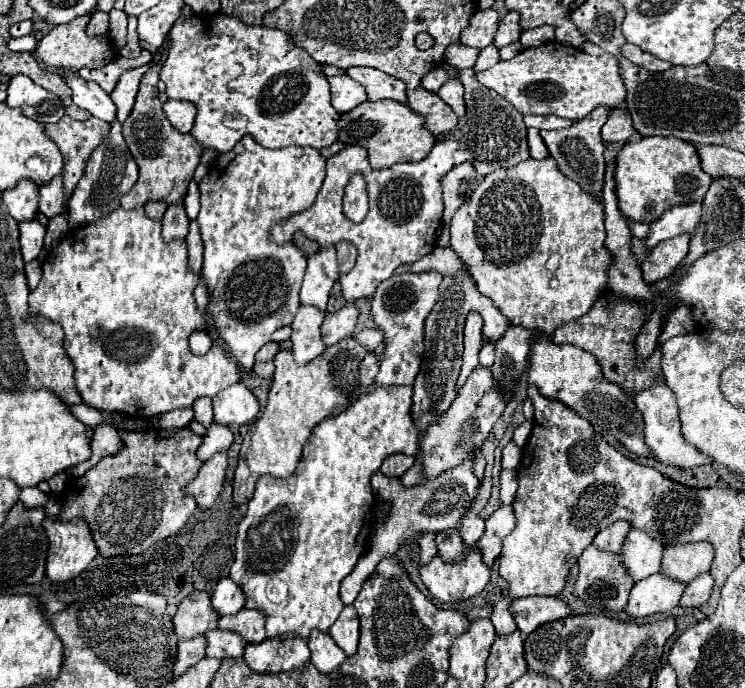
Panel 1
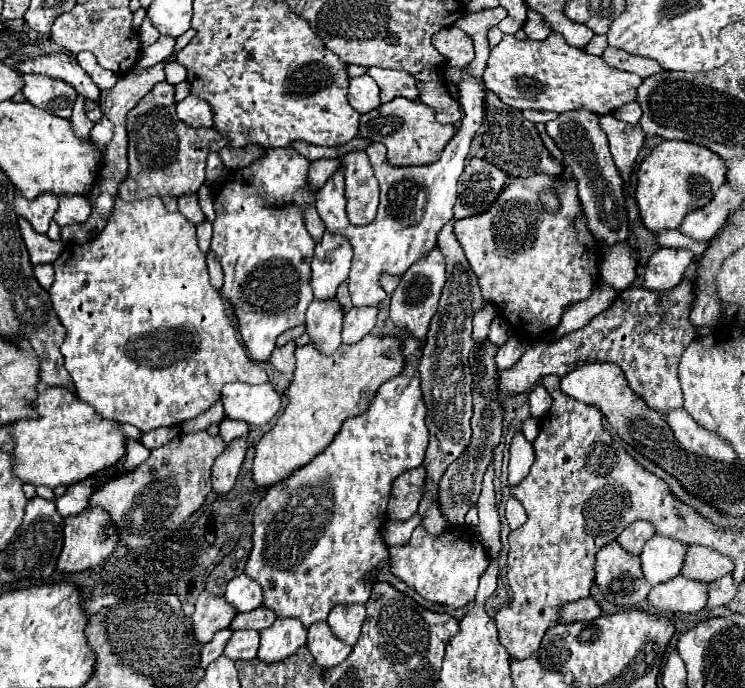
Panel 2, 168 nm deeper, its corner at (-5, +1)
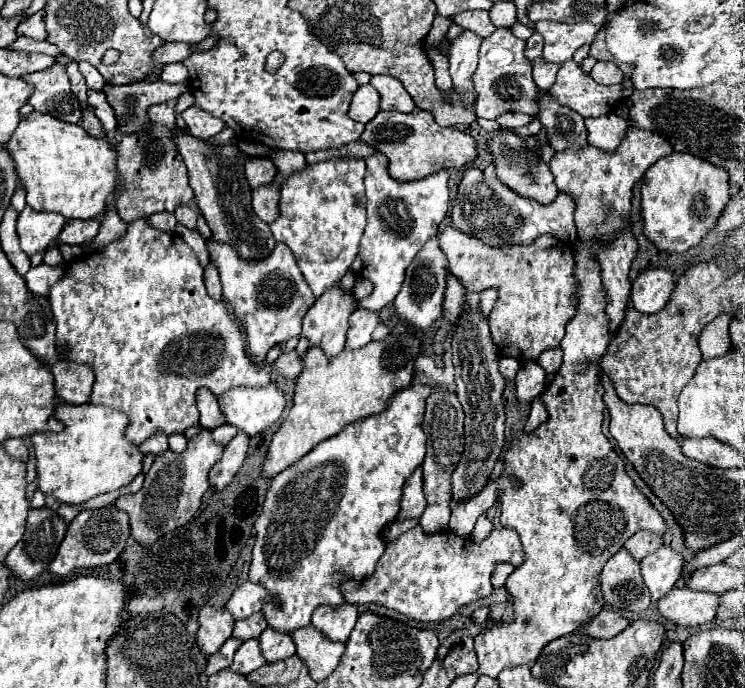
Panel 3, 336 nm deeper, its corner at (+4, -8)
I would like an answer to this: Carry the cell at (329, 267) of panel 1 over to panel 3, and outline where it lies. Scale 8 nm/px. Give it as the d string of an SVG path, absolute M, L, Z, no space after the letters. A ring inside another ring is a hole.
M331 158L321 164L307 166L303 172L281 184L281 214L271 224L271 232L277 242L285 242L293 250L315 298L319 298L327 288L339 284L341 276L357 256L359 238L367 222L363 176L363 158Z

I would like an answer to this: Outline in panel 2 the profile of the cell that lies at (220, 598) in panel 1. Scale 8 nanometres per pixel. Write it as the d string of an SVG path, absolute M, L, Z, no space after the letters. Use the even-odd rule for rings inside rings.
M248 575L234 577L224 593L226 601L232 603L238 611L252 611L262 605L262 587Z

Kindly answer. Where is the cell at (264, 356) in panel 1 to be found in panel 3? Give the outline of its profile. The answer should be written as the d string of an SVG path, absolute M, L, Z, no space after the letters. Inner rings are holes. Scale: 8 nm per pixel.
M285 352L281 354L275 362L273 362L273 368L285 376L285 378L297 378L299 372L301 372L301 358L295 354L295 352Z

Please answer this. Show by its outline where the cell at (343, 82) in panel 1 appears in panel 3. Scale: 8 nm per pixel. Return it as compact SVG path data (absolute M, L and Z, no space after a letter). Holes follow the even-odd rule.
M371 84L359 86L349 104L351 120L367 124L379 112L379 94Z

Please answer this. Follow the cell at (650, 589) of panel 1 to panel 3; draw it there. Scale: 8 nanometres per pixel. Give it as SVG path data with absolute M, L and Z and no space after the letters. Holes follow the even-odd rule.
M675 586L667 596L657 602L663 618L681 626L701 626L715 618L719 596L711 592L695 592L685 586Z

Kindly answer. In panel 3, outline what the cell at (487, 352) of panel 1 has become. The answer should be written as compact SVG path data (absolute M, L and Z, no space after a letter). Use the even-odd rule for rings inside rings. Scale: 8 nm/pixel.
M501 356L499 360L499 372L505 380L513 380L515 374L517 374L517 368L519 368L519 362L515 358L509 358L509 356Z

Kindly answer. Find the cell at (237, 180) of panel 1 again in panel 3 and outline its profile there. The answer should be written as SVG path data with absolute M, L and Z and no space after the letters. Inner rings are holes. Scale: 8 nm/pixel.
M209 238L207 248L211 254L211 262L219 270L223 300L229 306L237 308L235 318L241 326L245 326L247 352L253 362L263 362L269 348L301 334L301 318L315 302L315 298L311 288L307 288L307 282L303 280L303 274L299 272L295 256L291 256L287 244L275 244L271 256L257 262L243 260L239 252L231 248L231 244L217 242L215 238Z

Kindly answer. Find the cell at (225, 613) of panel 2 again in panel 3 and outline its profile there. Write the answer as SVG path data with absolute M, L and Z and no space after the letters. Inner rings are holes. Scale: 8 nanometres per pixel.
M203 606L199 610L199 630L197 630L197 644L203 654L215 654L233 632L233 616L225 608L211 608Z

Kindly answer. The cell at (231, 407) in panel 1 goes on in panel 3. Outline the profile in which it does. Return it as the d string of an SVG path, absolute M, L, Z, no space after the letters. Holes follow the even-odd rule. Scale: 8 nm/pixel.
M275 386L263 388L231 388L217 396L219 408L227 424L255 436L279 420L285 408L285 396Z

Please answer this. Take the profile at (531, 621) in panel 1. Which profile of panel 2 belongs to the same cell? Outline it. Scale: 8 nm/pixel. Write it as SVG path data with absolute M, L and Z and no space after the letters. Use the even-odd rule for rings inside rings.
M588 597L588 599L580 599L576 603L568 603L568 607L562 609L562 617L560 621L562 623L574 623L574 621L594 621L602 615L602 609L600 605Z

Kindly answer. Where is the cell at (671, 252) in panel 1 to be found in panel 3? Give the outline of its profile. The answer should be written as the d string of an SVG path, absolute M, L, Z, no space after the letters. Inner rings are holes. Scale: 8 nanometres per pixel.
M651 268L641 272L631 286L631 302L639 312L659 312L673 292L673 272L669 268Z

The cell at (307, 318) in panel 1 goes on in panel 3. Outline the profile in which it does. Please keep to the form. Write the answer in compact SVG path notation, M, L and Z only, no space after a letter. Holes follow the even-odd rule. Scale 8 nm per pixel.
M339 286L329 288L303 318L303 332L311 346L319 346L327 358L337 356L345 348L345 332L349 316L353 312L351 292L343 292Z

